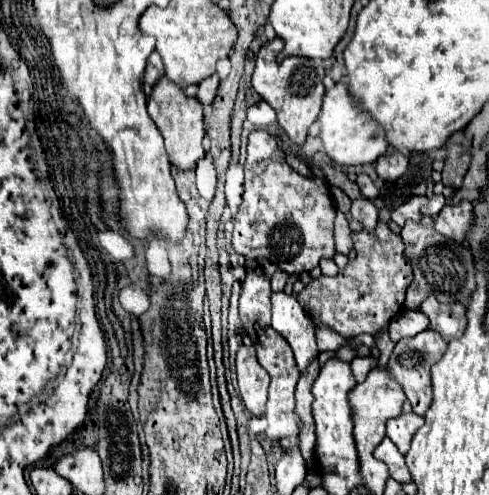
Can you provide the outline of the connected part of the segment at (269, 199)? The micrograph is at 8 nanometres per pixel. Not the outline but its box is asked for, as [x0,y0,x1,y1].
[232,130,336,276]

